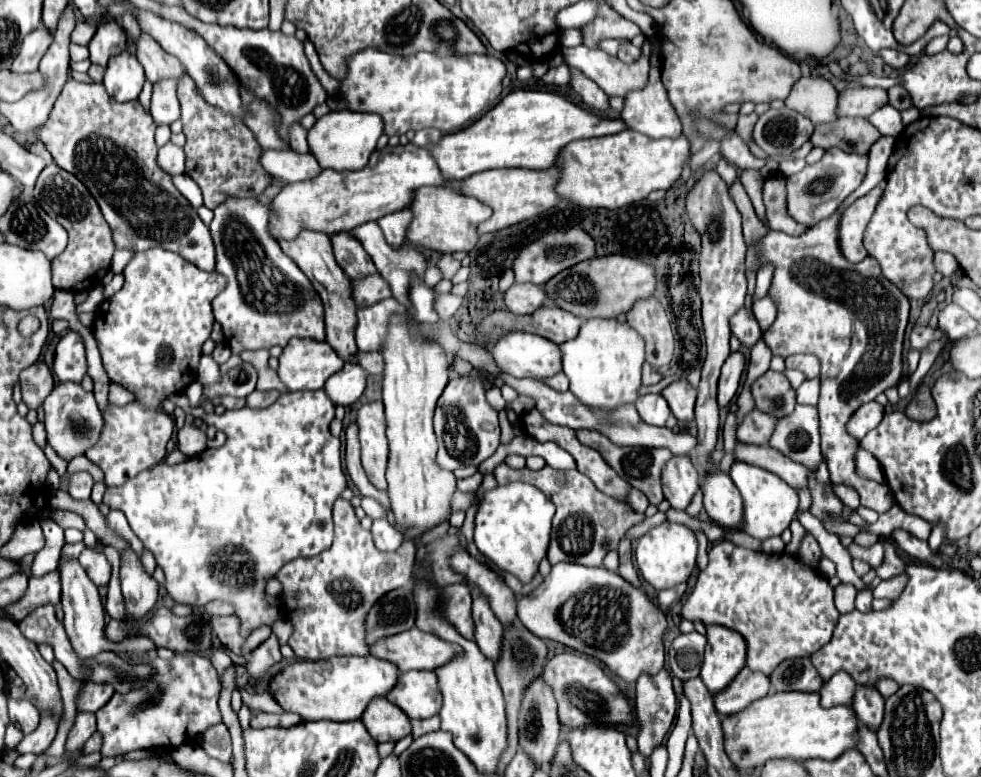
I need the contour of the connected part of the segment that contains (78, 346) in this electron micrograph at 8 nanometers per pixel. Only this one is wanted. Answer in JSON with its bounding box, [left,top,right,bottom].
[53,331,87,383]

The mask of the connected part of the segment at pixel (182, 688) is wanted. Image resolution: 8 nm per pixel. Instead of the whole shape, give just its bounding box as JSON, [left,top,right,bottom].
[97,653,221,757]

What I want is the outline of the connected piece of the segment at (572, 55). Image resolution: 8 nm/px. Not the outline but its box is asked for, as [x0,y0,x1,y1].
[563,43,651,97]

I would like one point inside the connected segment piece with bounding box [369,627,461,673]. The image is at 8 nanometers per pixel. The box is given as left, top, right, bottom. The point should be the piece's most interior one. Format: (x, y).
(413, 649)

